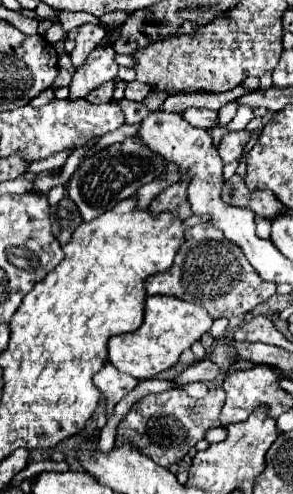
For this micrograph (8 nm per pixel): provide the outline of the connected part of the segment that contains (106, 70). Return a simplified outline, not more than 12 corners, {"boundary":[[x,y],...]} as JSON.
{"boundary":[[113,47],[91,51],[75,71],[69,99],[85,99],[117,77]]}

